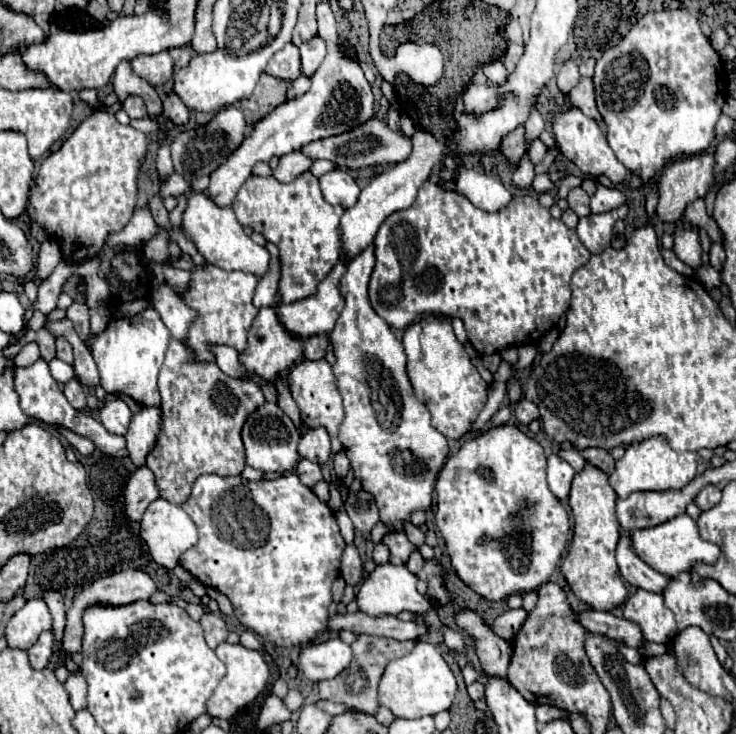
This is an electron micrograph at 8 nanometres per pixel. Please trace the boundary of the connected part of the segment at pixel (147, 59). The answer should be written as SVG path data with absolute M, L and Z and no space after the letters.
M162 50L158 54L134 58L132 60L132 68L150 86L160 86L160 84L166 84L172 78L172 74L174 74L174 60L168 54L168 50Z

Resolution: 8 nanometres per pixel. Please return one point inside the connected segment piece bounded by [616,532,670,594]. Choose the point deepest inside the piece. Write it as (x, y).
(634, 571)

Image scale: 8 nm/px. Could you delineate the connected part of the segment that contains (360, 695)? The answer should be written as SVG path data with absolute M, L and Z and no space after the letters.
M362 634L362 636L358 636L358 640L352 646L354 646L354 666L350 666L350 670L344 670L342 674L338 674L332 680L318 682L320 698L342 702L342 704L346 704L350 708L356 708L360 712L374 714L378 710L378 700L376 700L378 682L380 682L380 676L384 674L386 664L394 658L410 654L412 648L414 648L414 642L398 642L398 640L392 640L392 638Z

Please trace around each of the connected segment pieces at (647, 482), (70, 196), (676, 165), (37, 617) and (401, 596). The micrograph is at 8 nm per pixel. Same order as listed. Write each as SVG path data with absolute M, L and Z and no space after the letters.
M652 436L642 442L634 442L626 448L626 454L616 462L616 470L610 474L610 486L620 498L632 494L634 490L682 490L696 478L696 454L678 454L670 448L668 440L662 436Z
M94 112L76 128L76 132L60 146L60 150L52 152L42 162L36 188L30 194L28 216L34 222L40 222L52 238L56 234L56 242L62 248L64 260L82 262L94 258L102 250L106 236L122 230L128 224L136 204L136 176L146 148L148 138L144 132L120 124L110 112Z
M696 154L690 158L676 160L668 168L664 168L664 172L658 180L658 206L656 206L656 214L662 222L678 222L682 218L688 202L694 202L694 200L706 196L710 184L714 182L712 166L714 166L712 154Z
M40 598L28 600L6 626L8 646L28 650L44 630L52 630L52 614L46 602Z
M392 562L380 564L360 586L360 592L356 596L358 608L370 616L378 616L378 614L394 614L396 616L402 610L408 610L414 614L426 614L426 612L434 610L434 604L430 602L428 596L418 592L416 582L418 582L418 576L412 574L406 564L392 564Z

